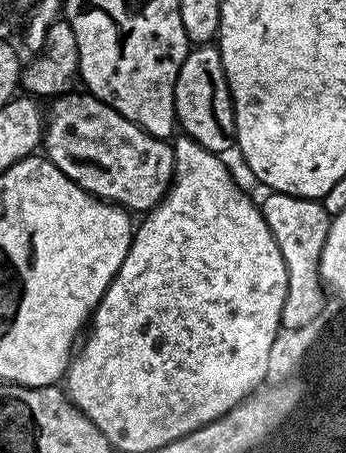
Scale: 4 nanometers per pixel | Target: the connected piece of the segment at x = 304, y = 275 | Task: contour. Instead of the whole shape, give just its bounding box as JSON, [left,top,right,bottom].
[259,191,330,330]

